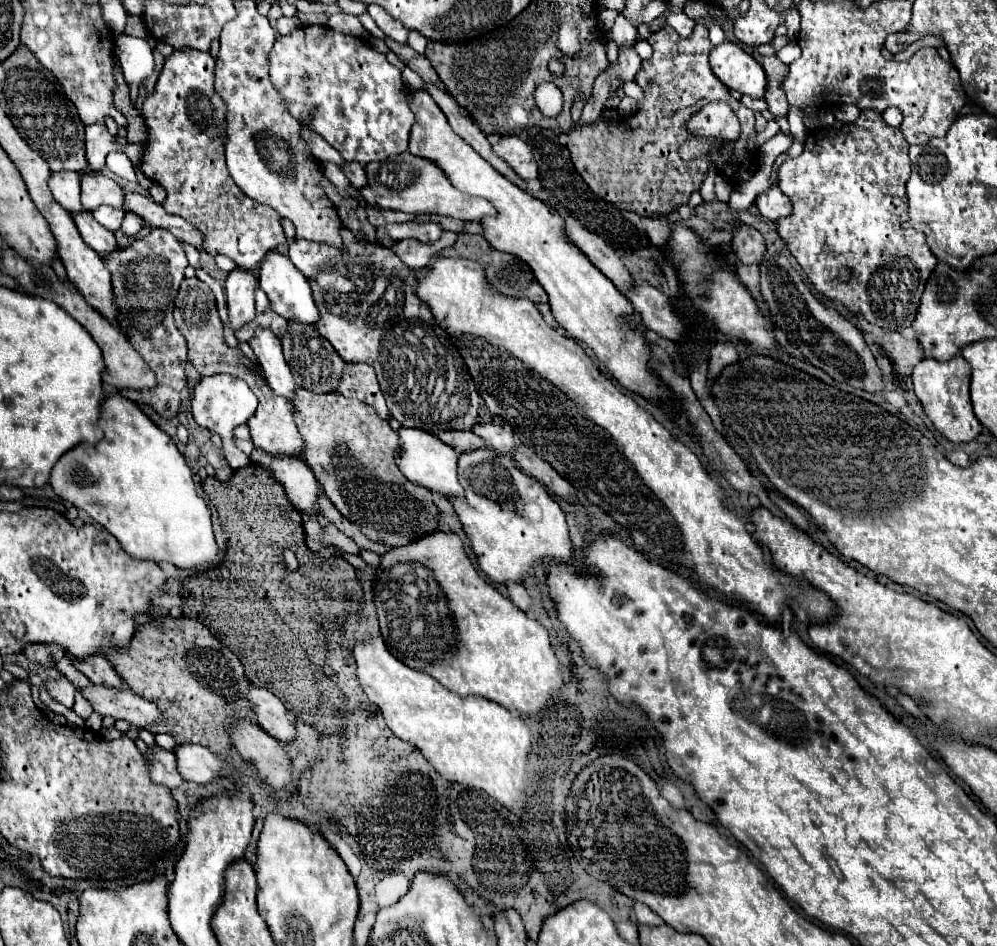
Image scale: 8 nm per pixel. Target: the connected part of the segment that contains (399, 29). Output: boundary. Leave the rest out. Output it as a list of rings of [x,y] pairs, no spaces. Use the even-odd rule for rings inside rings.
[[[372,4],[372,6],[368,6],[368,14],[372,16],[372,20],[378,24],[378,28],[380,28],[388,38],[392,38],[392,40],[396,40],[396,42],[400,42],[400,44],[406,44],[406,42],[408,42],[408,30],[406,30],[400,22],[396,22],[394,18],[390,18],[390,14],[386,14],[384,8]]]

